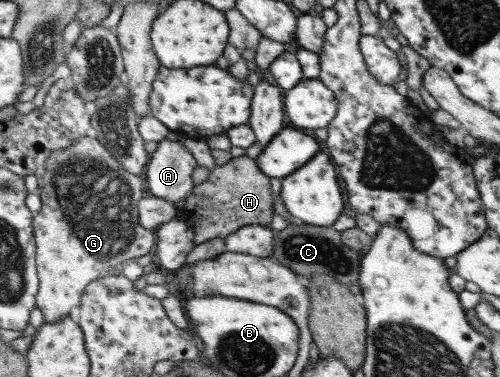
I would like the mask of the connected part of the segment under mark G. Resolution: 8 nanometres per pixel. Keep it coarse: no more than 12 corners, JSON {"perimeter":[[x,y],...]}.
{"perimeter":[[93,135],[46,158],[37,306],[150,254],[145,177]]}

